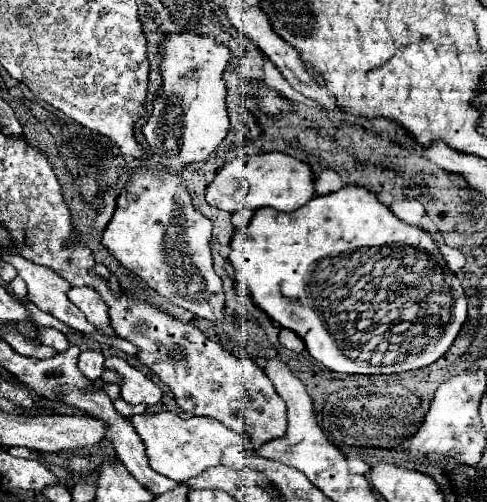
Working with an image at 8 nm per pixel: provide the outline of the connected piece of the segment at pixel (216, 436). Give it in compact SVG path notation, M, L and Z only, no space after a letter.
M157 413L157 415L135 415L133 427L139 433L149 465L163 477L169 477L177 483L187 481L209 467L221 465L221 453L229 445L239 441L249 441L245 433L235 433L223 423L213 421L211 417L183 417L177 413Z

